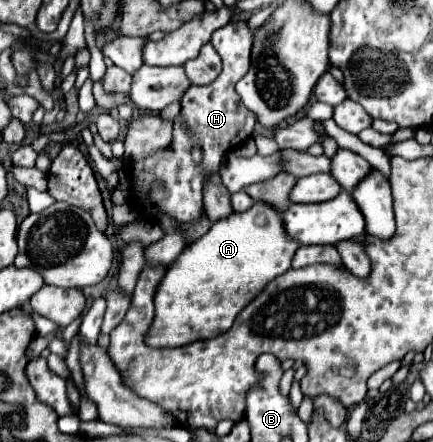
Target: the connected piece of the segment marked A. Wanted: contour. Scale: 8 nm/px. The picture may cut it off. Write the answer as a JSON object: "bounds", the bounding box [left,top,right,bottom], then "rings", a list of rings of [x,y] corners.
{"bounds":[145,203,299,349],"rings":[[[255,203],[249,211],[231,213],[229,217],[215,221],[201,239],[189,243],[181,251],[159,281],[155,289],[155,317],[145,337],[147,345],[153,349],[183,347],[187,343],[225,333],[233,325],[237,313],[263,291],[265,283],[283,275],[291,267],[291,257],[297,247],[299,245],[295,245],[295,241],[287,241],[287,237],[283,237],[279,213],[275,213],[275,209],[267,209],[267,205]]]}

